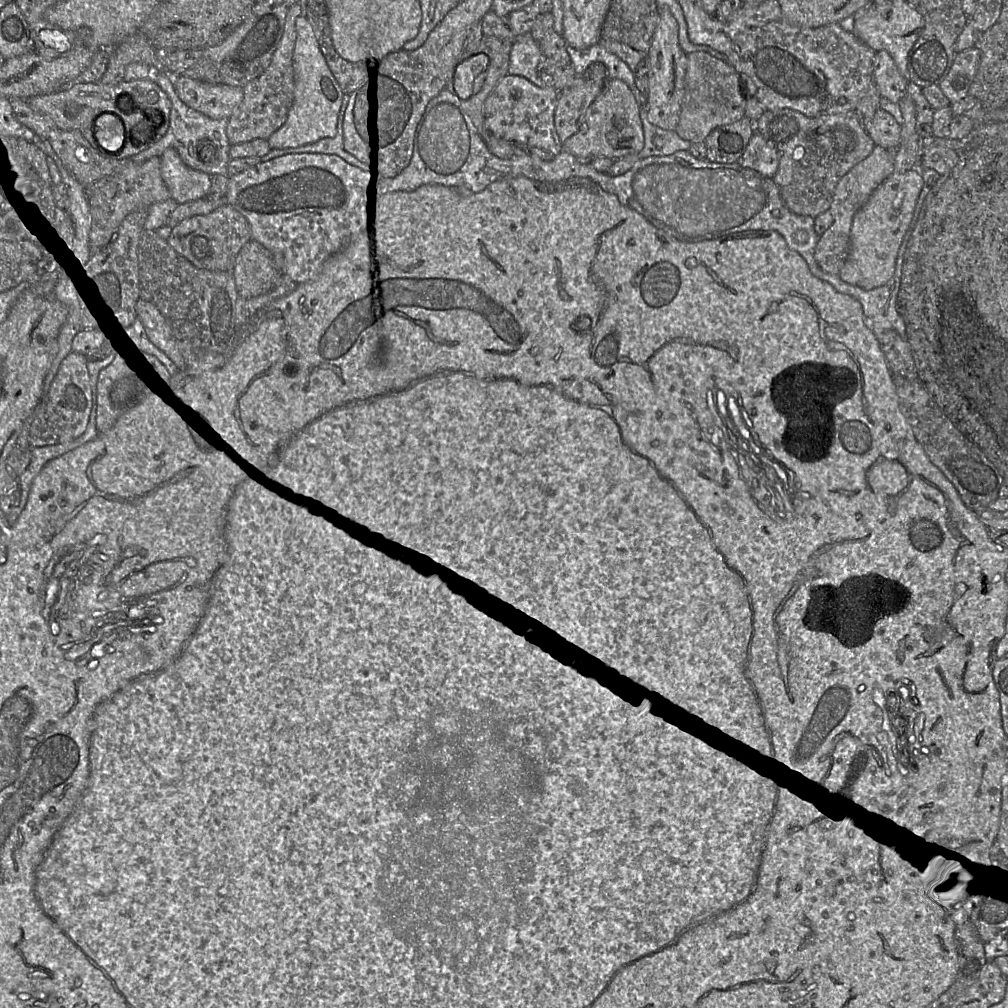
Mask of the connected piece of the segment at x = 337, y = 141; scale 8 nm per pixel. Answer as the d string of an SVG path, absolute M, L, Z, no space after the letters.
M342 109L338 114L337 125L336 125L336 134L332 138L323 138L317 142L307 144L304 146L299 146L295 148L286 148L286 149L271 149L269 153L261 157L261 161L265 162L276 157L280 157L287 154L301 154L301 153L320 153L320 154L330 154L336 155L344 160L346 163L355 167L364 175L374 179L374 177L369 174L367 167L362 165L354 156L346 152L343 148L343 119L346 109Z

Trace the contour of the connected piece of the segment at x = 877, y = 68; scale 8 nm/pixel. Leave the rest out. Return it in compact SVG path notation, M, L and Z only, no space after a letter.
M876 52L873 61L874 83L881 97L898 103L907 94L908 79L902 76L889 52Z

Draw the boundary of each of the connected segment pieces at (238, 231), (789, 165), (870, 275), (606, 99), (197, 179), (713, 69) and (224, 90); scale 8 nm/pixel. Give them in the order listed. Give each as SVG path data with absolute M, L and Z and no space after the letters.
M229 204L205 215L195 215L176 224L167 238L168 244L195 267L210 271L233 272L236 257L245 243L251 240L247 219Z
M784 108L766 110L754 121L755 132L772 142L779 153L779 167L772 177L779 188L785 206L794 214L816 218L829 210L835 188L840 179L856 164L868 157L875 147L874 141L861 125L856 111L810 118L801 112Z
M910 169L892 173L855 213L850 232L850 252L839 277L846 283L871 290L888 283L896 268L898 250L913 217L924 185L921 173Z
M606 79L600 94L582 117L577 132L563 142L563 150L577 158L599 156L612 160L638 154L644 147L640 110L640 105L633 92L624 81Z
M167 148L160 156L162 178L171 198L178 204L197 200L208 195L210 175L184 164L174 148Z
M705 51L687 54L685 93L675 129L680 138L692 144L704 142L714 129L745 117L745 106L740 74L732 65Z
M181 74L172 75L179 98L189 107L212 119L229 117L241 104L243 87L213 84Z

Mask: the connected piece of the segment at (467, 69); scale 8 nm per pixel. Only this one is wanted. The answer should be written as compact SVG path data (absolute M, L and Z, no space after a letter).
M484 53L472 55L464 60L458 59L454 67L454 91L462 101L472 95L476 77L486 71L488 64L489 58Z

